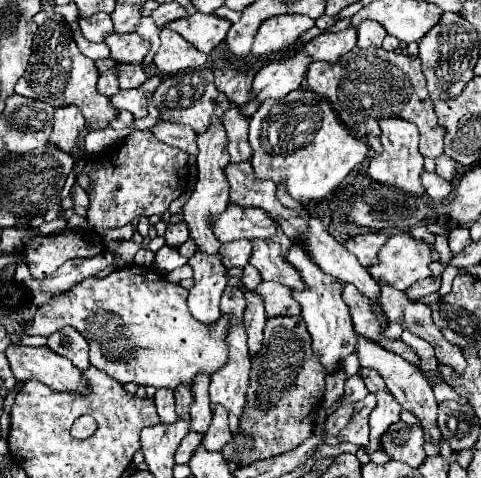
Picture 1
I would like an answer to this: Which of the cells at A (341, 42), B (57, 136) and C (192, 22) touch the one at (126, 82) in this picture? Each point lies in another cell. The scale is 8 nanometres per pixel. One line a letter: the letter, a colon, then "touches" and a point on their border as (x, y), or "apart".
A: apart
B: apart
C: apart

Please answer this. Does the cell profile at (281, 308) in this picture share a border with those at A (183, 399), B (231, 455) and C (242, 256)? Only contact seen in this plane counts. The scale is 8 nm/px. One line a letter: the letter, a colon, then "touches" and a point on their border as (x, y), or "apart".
A: apart
B: touches (284, 315)
C: apart

